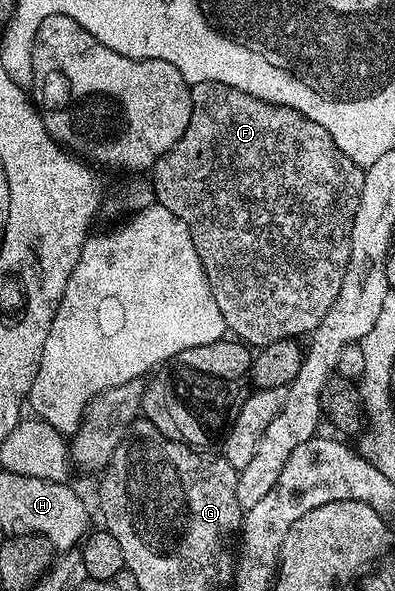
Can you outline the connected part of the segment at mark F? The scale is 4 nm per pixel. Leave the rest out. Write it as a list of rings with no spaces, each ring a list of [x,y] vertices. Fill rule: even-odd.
[[[206,81],[191,86],[189,127],[185,127],[185,135],[181,135],[181,139],[177,139],[171,150],[150,170],[149,181],[153,186],[154,200],[173,211],[173,215],[177,215],[177,219],[181,219],[189,227],[189,235],[193,235],[193,247],[197,247],[197,255],[203,264],[209,287],[213,291],[213,299],[217,299],[217,307],[221,307],[221,315],[228,330],[244,345],[262,347],[269,343],[277,343],[277,339],[299,339],[302,338],[302,333],[314,333],[325,311],[333,307],[333,299],[337,299],[337,291],[341,291],[341,279],[345,279],[345,267],[349,263],[349,243],[353,219],[361,203],[363,175],[364,170],[357,163],[353,163],[349,155],[339,150],[337,143],[333,143],[329,131],[325,131],[321,123],[313,123],[313,119],[284,105],[271,105],[268,101],[257,99],[245,91]]]

